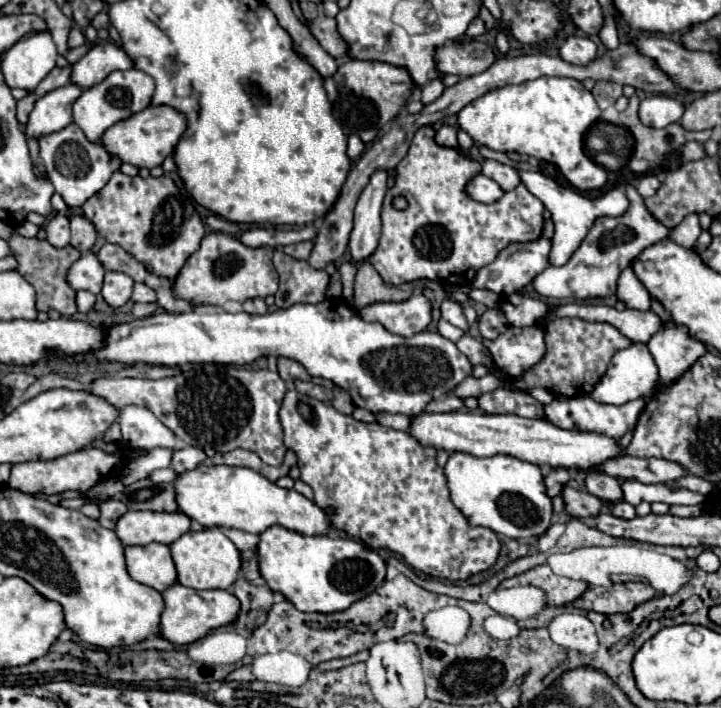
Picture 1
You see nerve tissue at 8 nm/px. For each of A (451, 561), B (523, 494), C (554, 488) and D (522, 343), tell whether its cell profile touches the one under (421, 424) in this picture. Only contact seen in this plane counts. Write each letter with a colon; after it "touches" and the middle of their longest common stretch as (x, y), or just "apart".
A: touches (420, 442)
B: touches (497, 454)
C: touches (560, 467)
D: apart

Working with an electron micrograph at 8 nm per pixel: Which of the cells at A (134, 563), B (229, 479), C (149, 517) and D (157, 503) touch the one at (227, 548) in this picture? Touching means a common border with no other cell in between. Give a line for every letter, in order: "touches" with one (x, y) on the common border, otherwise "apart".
A: touches (173, 563)
B: touches (213, 527)
C: touches (179, 537)
D: apart

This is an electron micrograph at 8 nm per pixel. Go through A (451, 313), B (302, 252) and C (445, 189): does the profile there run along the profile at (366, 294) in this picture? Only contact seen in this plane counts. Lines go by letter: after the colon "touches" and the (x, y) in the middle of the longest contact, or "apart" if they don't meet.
A: apart
B: apart
C: touches (382, 278)

